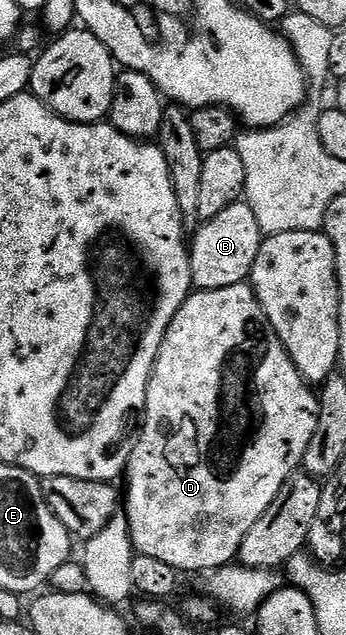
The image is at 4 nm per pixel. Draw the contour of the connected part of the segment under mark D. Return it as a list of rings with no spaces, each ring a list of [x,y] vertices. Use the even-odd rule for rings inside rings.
[[[252,283],[236,284],[210,292],[197,290],[190,294],[183,302],[183,306],[179,306],[163,338],[163,346],[159,346],[157,361],[147,386],[145,418],[129,465],[123,473],[124,479],[129,479],[125,492],[123,488],[123,515],[129,519],[129,533],[133,539],[134,549],[147,558],[160,558],[161,561],[167,562],[167,566],[177,569],[181,574],[185,572],[212,574],[218,568],[232,565],[237,560],[237,551],[241,549],[243,538],[247,538],[251,526],[255,526],[255,522],[263,518],[267,506],[275,502],[287,478],[302,467],[307,442],[311,442],[311,434],[315,434],[320,409],[321,401],[318,393],[301,377],[281,340],[273,332],[273,327],[267,322],[257,301],[257,295],[253,292]]]

